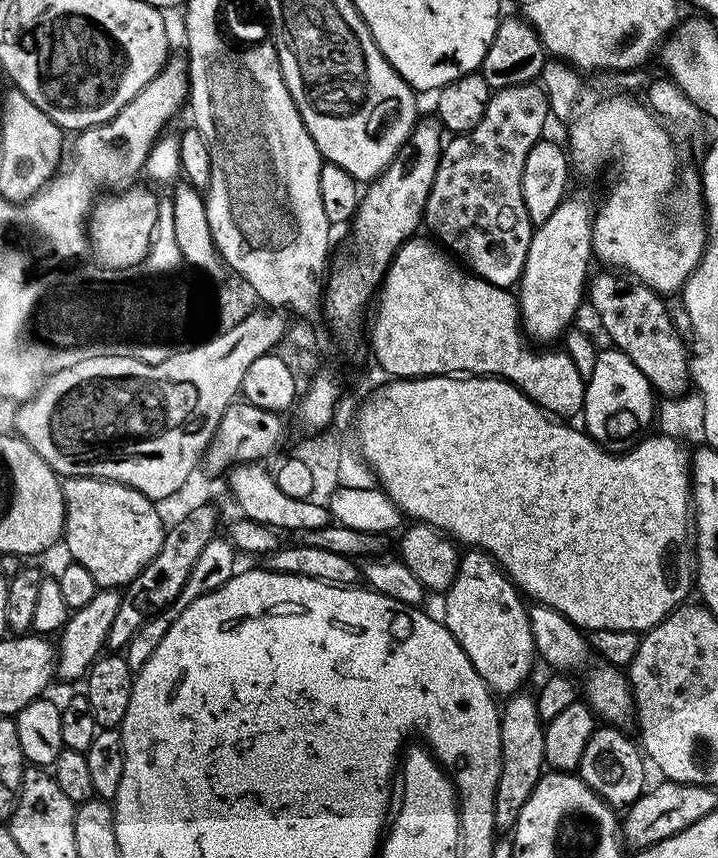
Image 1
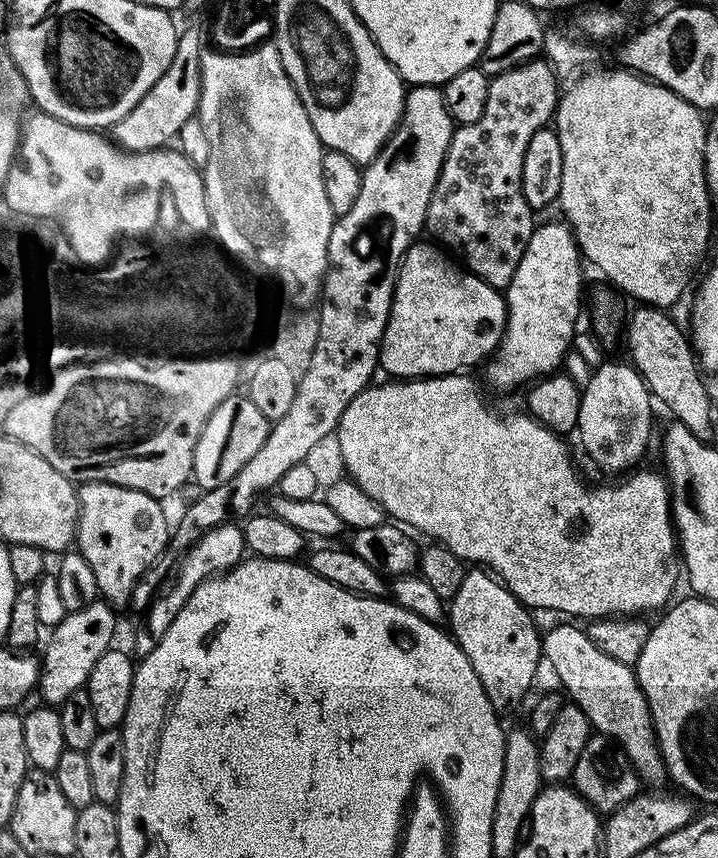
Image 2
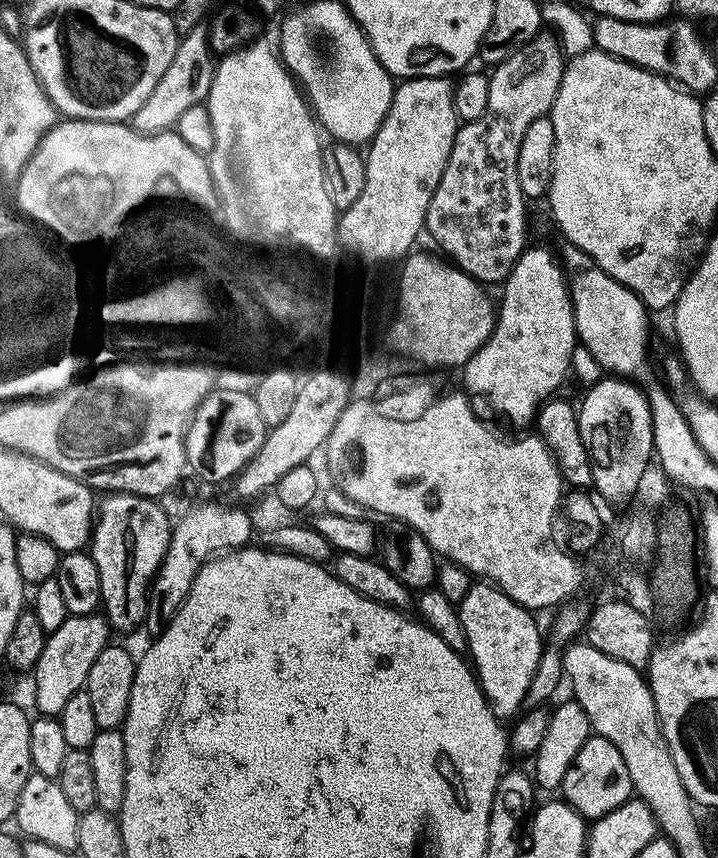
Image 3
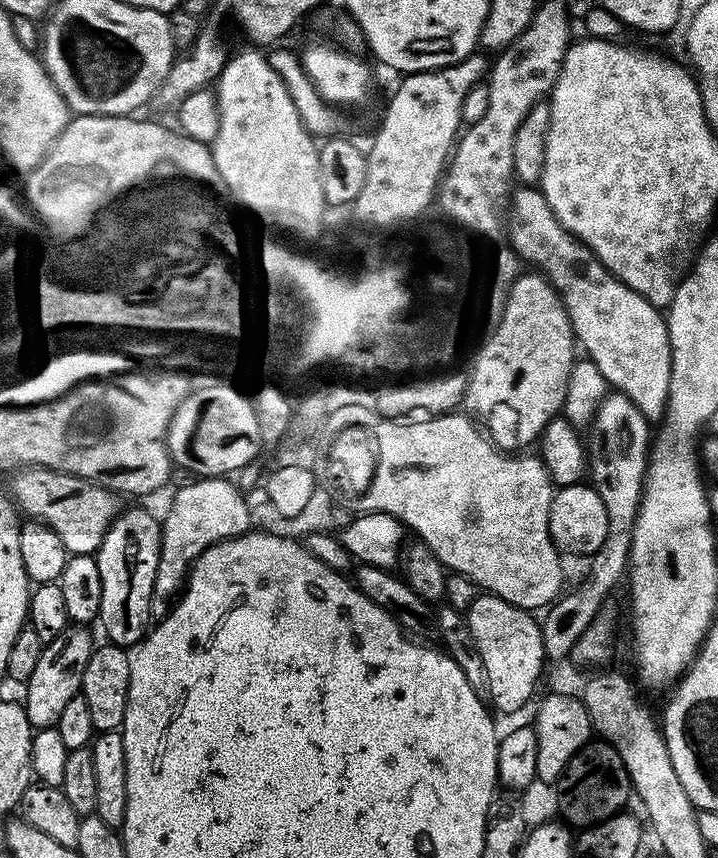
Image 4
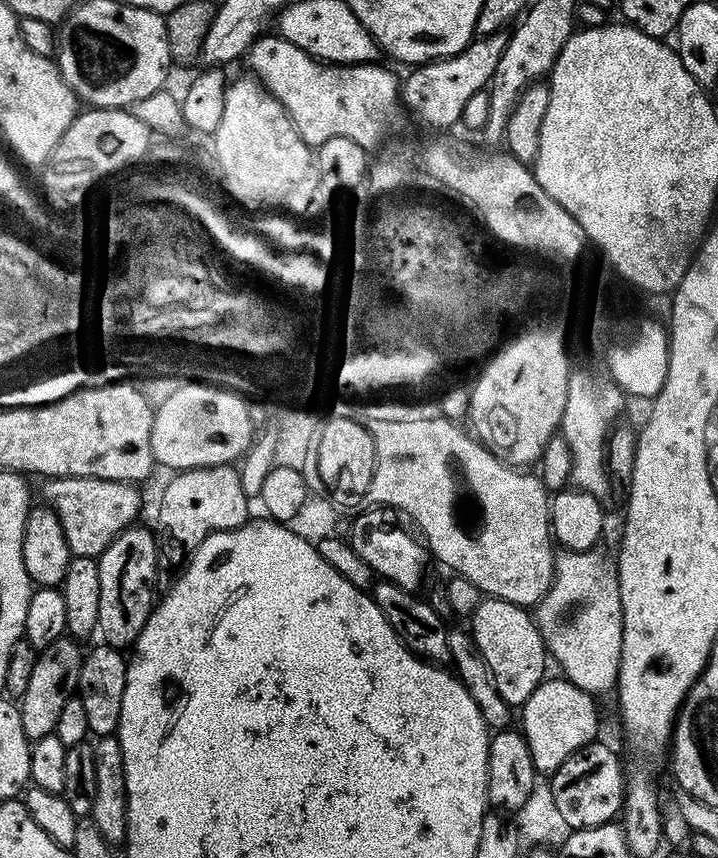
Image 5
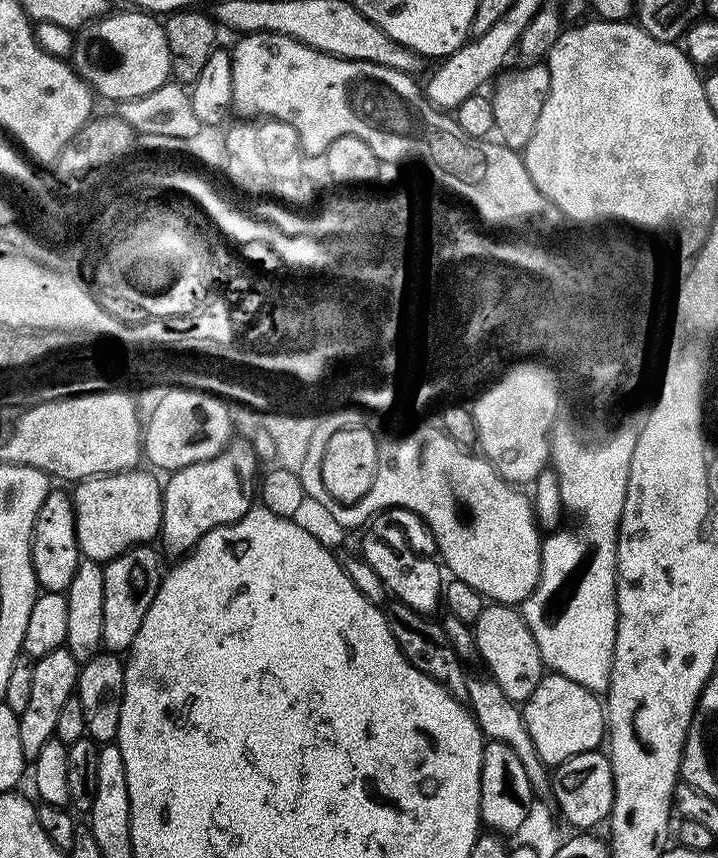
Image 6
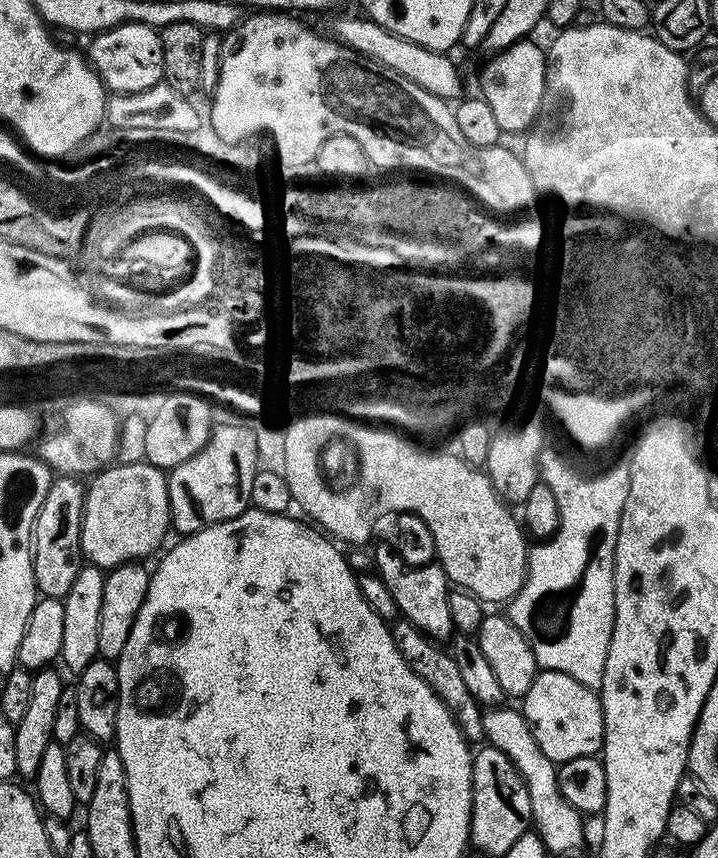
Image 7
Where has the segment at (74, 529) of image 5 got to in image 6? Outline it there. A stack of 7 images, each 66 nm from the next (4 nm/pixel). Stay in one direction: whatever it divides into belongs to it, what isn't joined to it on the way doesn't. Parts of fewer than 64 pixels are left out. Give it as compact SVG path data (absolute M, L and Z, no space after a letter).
M129 470L109 476L89 476L71 489L72 509L76 515L76 537L80 555L97 564L107 564L127 548L147 545L160 535L164 493L153 473Z

